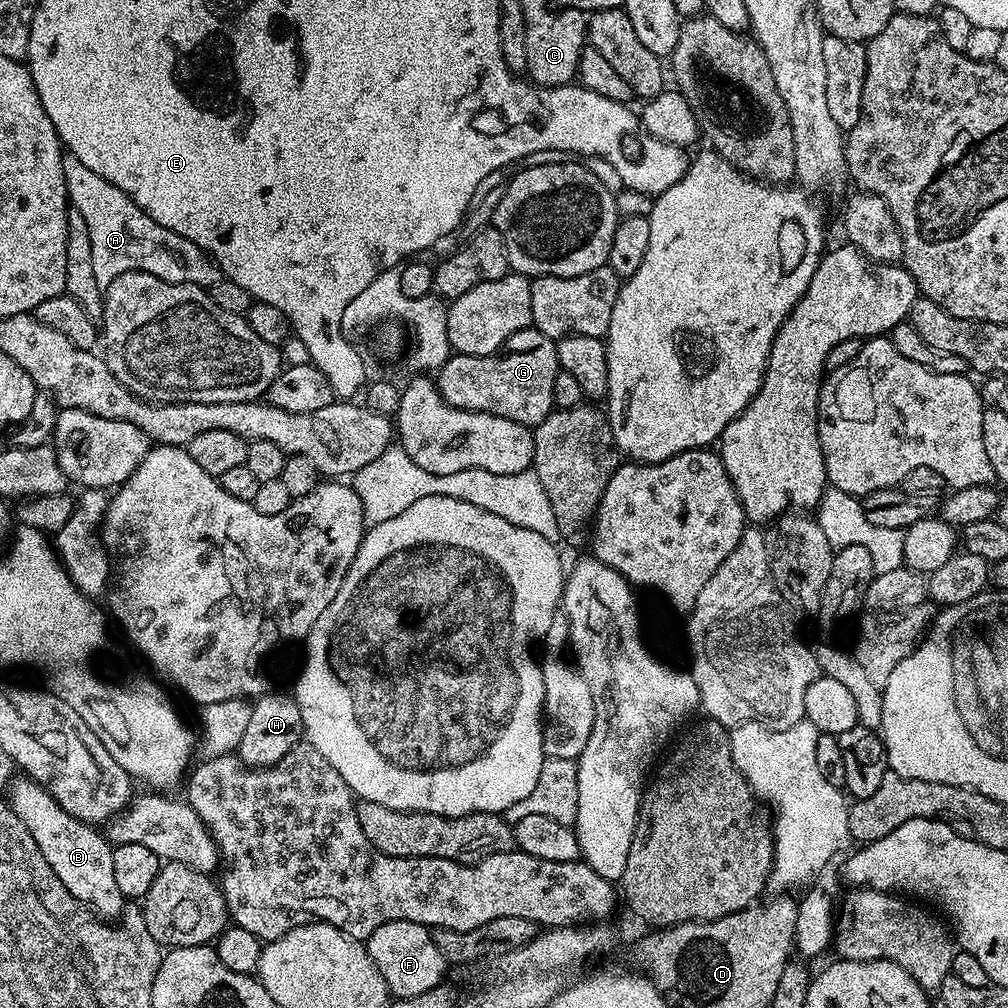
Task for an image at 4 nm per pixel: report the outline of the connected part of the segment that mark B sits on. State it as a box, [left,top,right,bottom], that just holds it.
[6,775,126,921]

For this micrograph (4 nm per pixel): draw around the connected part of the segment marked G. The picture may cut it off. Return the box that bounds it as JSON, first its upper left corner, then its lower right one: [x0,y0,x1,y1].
[434,327,561,426]

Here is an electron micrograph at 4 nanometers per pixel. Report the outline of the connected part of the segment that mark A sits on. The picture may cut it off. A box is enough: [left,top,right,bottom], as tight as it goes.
[62,152,221,290]

